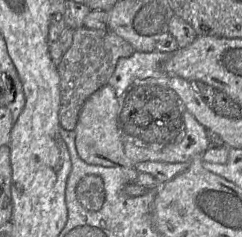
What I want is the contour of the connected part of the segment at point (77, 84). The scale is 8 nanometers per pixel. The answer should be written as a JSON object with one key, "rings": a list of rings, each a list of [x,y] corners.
{"rings":[[[77,28],[68,51],[57,63],[60,76],[59,124],[67,131],[75,131],[80,111],[85,101],[96,91],[106,86],[120,58],[128,58],[134,48],[110,29]]]}

